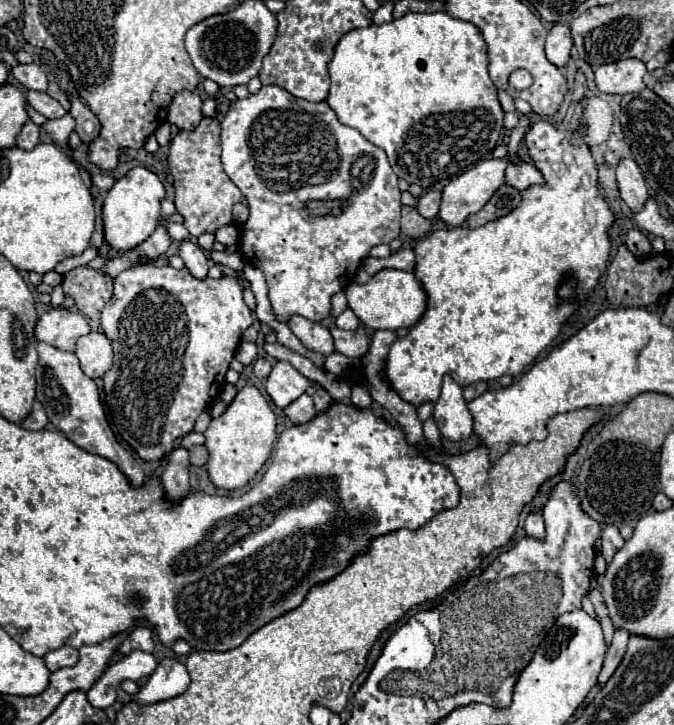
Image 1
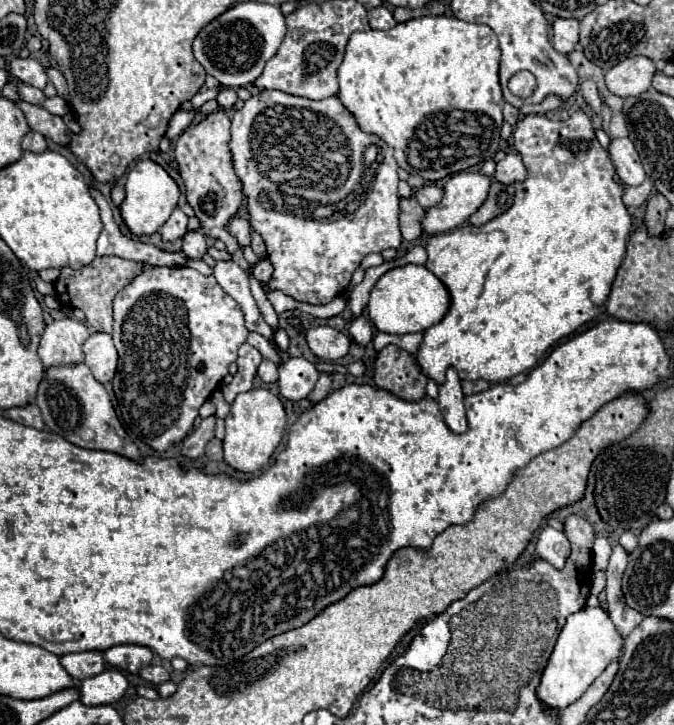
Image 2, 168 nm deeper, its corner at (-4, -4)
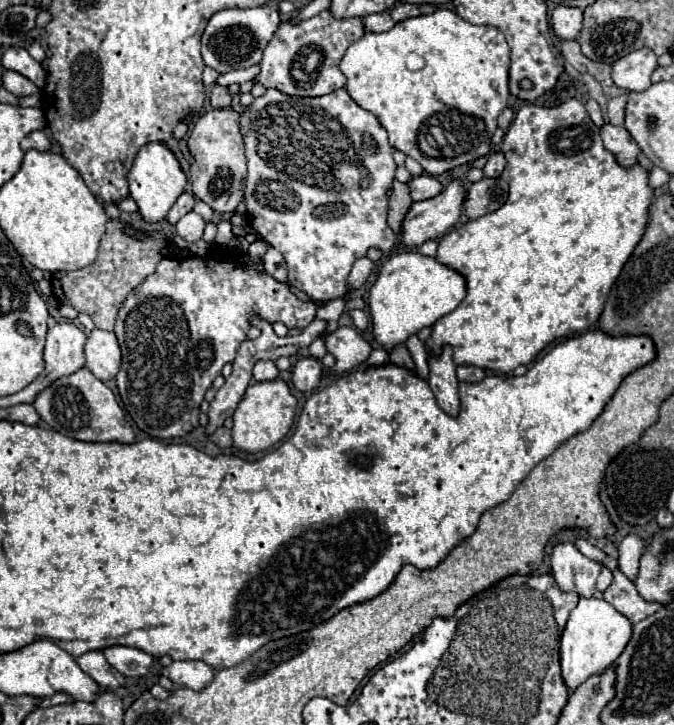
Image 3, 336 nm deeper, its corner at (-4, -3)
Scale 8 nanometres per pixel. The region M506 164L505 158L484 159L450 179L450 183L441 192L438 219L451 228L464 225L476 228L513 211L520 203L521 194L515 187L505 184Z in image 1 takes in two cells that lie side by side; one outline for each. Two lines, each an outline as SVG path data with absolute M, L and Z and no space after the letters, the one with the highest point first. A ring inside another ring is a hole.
M505 158L484 159L450 179L450 183L441 192L438 219L451 226L451 228L466 225L467 217L473 213L478 213L488 203L489 199L494 195L494 192L501 185L505 185L506 164L507 160Z
M508 184L501 185L478 213L467 217L466 226L476 228L489 223L489 221L502 218L503 215L508 215L510 211L513 211L520 200L521 194L518 189Z

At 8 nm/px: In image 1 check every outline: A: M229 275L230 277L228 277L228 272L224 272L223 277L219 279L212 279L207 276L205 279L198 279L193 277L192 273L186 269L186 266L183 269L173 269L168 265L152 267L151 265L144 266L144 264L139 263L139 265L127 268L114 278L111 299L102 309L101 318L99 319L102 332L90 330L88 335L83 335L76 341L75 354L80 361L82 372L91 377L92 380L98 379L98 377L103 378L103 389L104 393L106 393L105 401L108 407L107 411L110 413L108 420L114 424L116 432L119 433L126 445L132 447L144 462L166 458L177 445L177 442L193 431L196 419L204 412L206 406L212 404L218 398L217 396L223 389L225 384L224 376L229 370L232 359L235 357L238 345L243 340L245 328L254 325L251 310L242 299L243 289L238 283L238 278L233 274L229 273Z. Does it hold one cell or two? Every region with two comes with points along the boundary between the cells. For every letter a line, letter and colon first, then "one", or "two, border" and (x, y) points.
A: two, border (102, 331), (112, 348), (111, 367), (103, 375), (103, 378)

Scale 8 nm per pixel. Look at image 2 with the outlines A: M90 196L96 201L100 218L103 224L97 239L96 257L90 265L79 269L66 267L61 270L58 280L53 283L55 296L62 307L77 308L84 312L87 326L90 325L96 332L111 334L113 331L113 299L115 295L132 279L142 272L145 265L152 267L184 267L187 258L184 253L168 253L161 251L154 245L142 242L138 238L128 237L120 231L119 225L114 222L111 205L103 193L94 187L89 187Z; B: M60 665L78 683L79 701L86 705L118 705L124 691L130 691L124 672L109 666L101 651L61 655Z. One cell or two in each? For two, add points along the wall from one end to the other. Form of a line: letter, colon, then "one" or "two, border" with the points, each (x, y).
A: two, border (96, 256), (119, 256), (141, 261), (145, 264)
B: two, border (108, 665), (99, 674), (86, 677), (78, 683)

